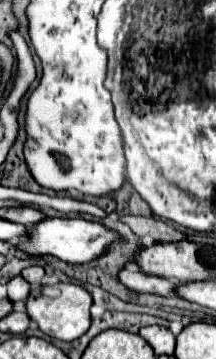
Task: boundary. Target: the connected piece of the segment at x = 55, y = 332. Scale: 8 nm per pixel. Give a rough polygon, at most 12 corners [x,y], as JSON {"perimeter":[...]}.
{"perimeter":[[72,282],[27,298],[41,332],[73,342],[91,326],[89,292]]}

